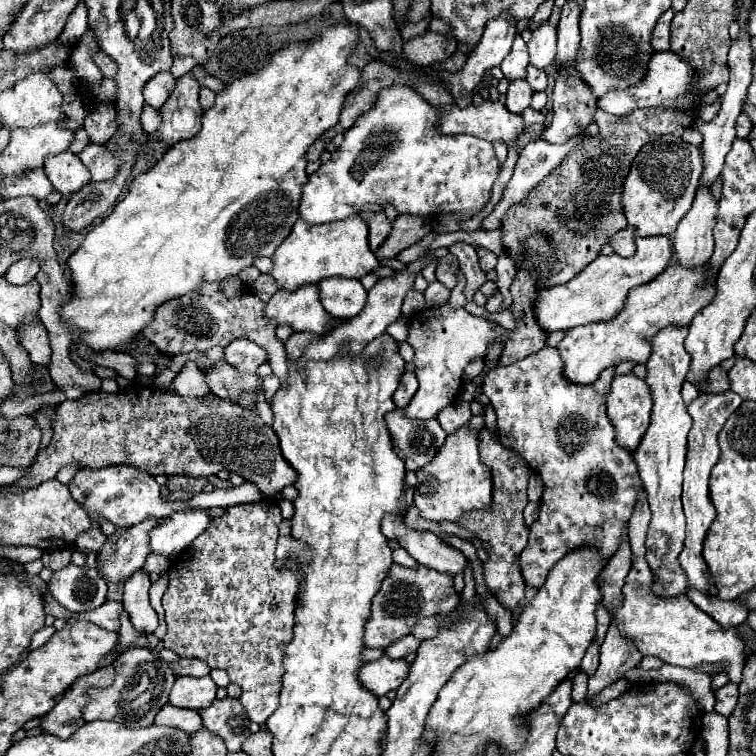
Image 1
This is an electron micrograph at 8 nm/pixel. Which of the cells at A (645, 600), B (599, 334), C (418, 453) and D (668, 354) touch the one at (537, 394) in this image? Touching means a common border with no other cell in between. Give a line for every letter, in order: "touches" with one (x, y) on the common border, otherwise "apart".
A: touches (634, 505)
B: touches (572, 382)
C: apart
D: touches (637, 470)

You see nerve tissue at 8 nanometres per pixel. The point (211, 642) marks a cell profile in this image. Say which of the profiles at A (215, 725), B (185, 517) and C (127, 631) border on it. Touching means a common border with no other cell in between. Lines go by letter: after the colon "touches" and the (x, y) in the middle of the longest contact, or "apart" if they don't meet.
A: touches (244, 709)
B: touches (193, 540)
C: apart

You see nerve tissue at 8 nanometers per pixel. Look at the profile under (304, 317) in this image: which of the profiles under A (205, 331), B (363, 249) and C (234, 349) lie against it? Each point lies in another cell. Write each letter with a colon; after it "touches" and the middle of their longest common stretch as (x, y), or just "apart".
A: touches (268, 317)
B: touches (297, 288)
C: apart

